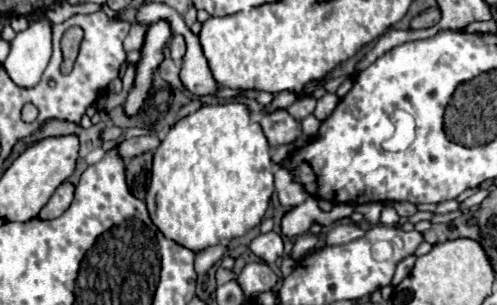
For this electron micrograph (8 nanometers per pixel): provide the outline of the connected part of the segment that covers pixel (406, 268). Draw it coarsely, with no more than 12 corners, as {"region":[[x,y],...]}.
{"region":[[416,256],[398,264],[392,286],[398,286],[410,274]]}

